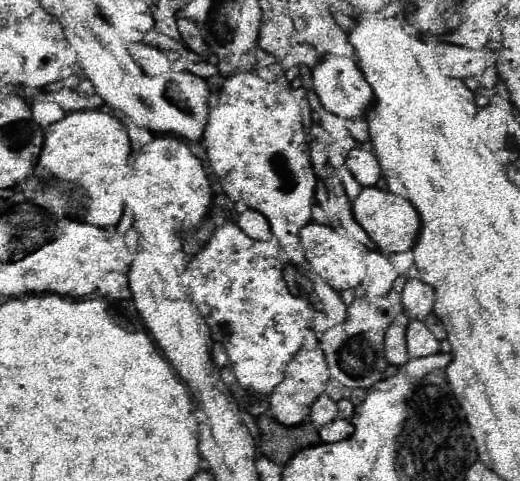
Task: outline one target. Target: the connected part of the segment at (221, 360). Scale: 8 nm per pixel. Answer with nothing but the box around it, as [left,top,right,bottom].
[212,344,230,368]

